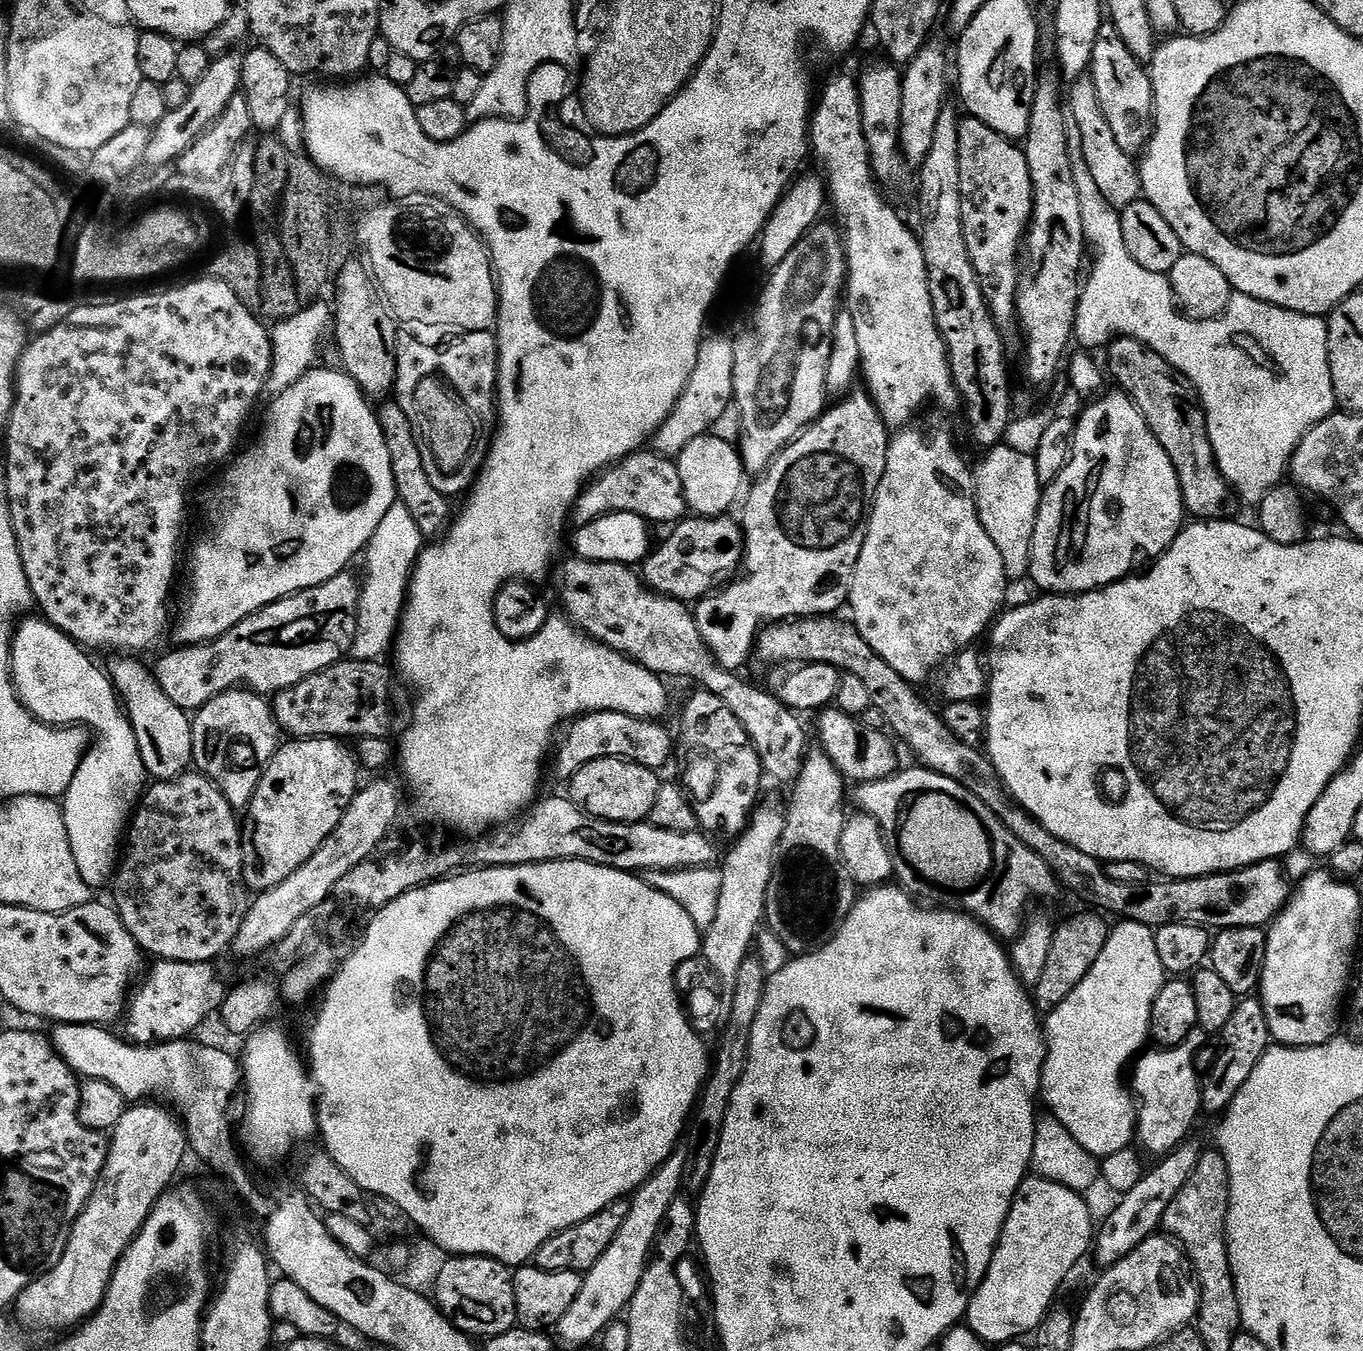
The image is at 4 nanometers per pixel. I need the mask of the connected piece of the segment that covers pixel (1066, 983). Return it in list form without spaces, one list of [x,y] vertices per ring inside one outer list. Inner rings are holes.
[[[1080,910],[1077,916],[1069,918],[1065,924],[1055,925],[1056,933],[1050,942],[1050,954],[1046,958],[1046,971],[1034,986],[1034,1003],[1037,1013],[1047,1014],[1062,1006],[1066,998],[1070,998],[1074,986],[1090,974],[1090,966],[1094,966],[1098,954],[1102,954],[1102,946],[1106,946],[1110,924],[1103,915],[1092,910]]]

